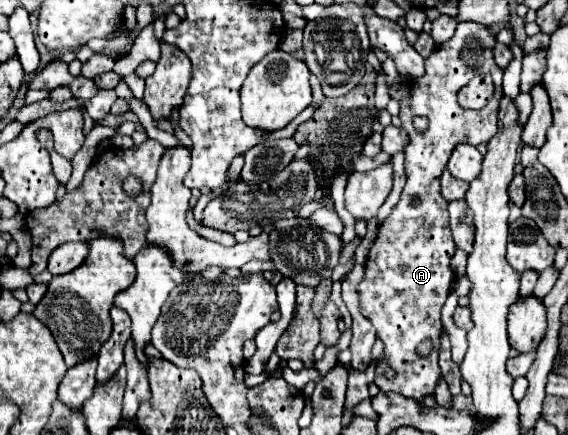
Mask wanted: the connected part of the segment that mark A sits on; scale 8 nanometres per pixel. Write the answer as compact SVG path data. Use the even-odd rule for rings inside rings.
M460 22L454 36L440 46L436 46L430 56L426 58L426 72L420 78L414 78L408 90L408 98L400 100L400 120L402 128L408 132L408 146L404 148L406 152L406 186L402 190L400 202L394 206L390 216L382 222L378 236L370 248L370 256L366 262L366 274L364 280L358 284L358 294L360 294L360 310L362 314L374 324L376 336L384 342L384 360L376 366L376 384L380 390L392 390L398 392L406 398L422 400L426 394L434 392L434 386L440 376L440 366L438 366L438 342L442 334L442 322L440 322L440 310L448 298L450 284L454 280L454 272L450 270L450 258L456 250L456 244L452 240L452 232L448 226L448 202L440 194L440 176L442 170L446 168L446 162L454 150L456 144L468 142L468 144L486 144L498 130L498 104L502 98L502 70L494 62L494 44L496 44L496 34L488 26L480 26L478 22ZM476 74L490 74L494 80L494 96L492 100L482 108L482 110L468 110L458 104L458 90L466 86ZM414 116L426 116L430 120L430 126L426 132L416 132L412 130L412 118ZM412 196L418 196L420 202L412 206ZM430 340L432 342L432 352L428 356L418 354L418 346ZM394 368L396 376L386 378L384 370Z

